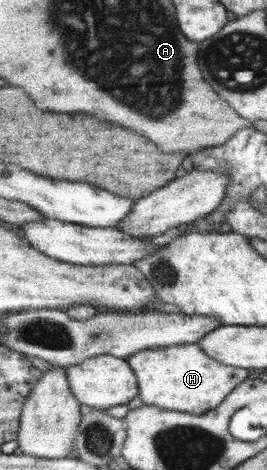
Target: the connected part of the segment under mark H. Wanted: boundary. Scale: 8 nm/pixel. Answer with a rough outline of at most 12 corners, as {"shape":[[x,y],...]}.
{"shape":[[197,343],[126,361],[143,405],[199,415],[249,376]]}

